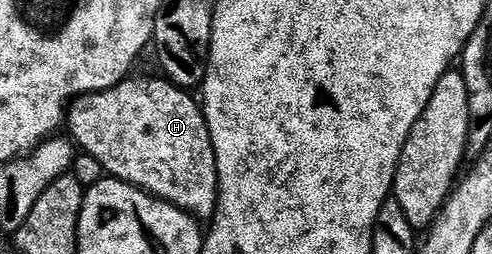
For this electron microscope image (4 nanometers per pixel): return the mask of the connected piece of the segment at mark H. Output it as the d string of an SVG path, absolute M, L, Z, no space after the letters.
M164 80L157 85L128 83L103 95L83 98L76 117L76 141L108 172L105 174L109 178L142 187L152 185L152 189L161 189L175 199L176 181L180 185L217 181L216 152L197 98L195 101L188 94L191 92Z

